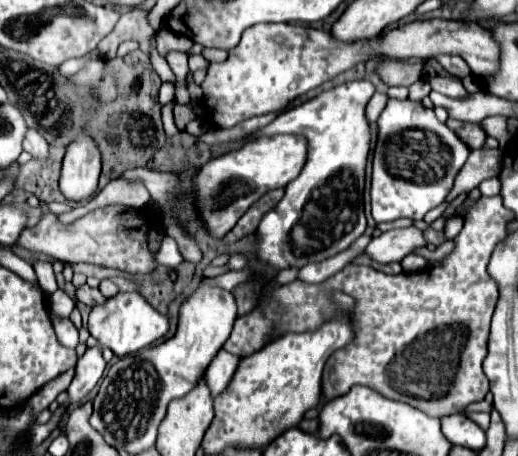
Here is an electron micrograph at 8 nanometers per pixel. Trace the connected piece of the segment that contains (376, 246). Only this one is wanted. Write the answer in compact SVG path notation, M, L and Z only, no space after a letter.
M411 226L403 230L391 230L381 234L379 238L373 238L363 254L373 262L389 264L401 262L403 256L411 254L419 246L425 246L425 240L421 236L421 230Z

